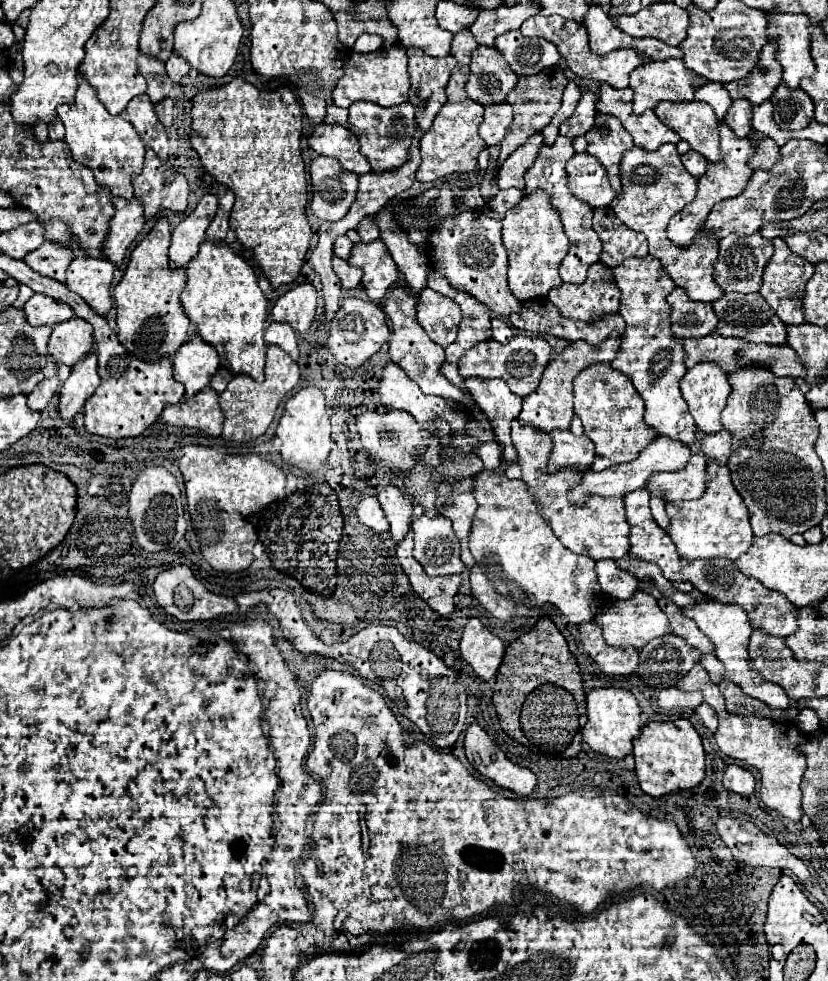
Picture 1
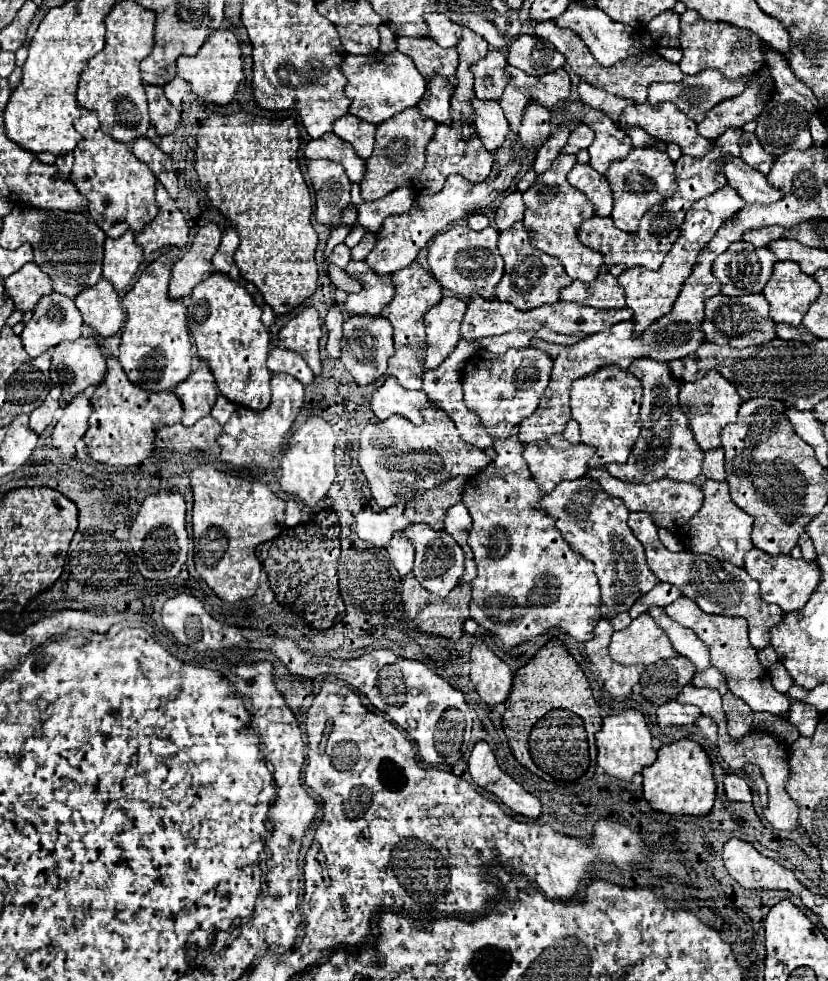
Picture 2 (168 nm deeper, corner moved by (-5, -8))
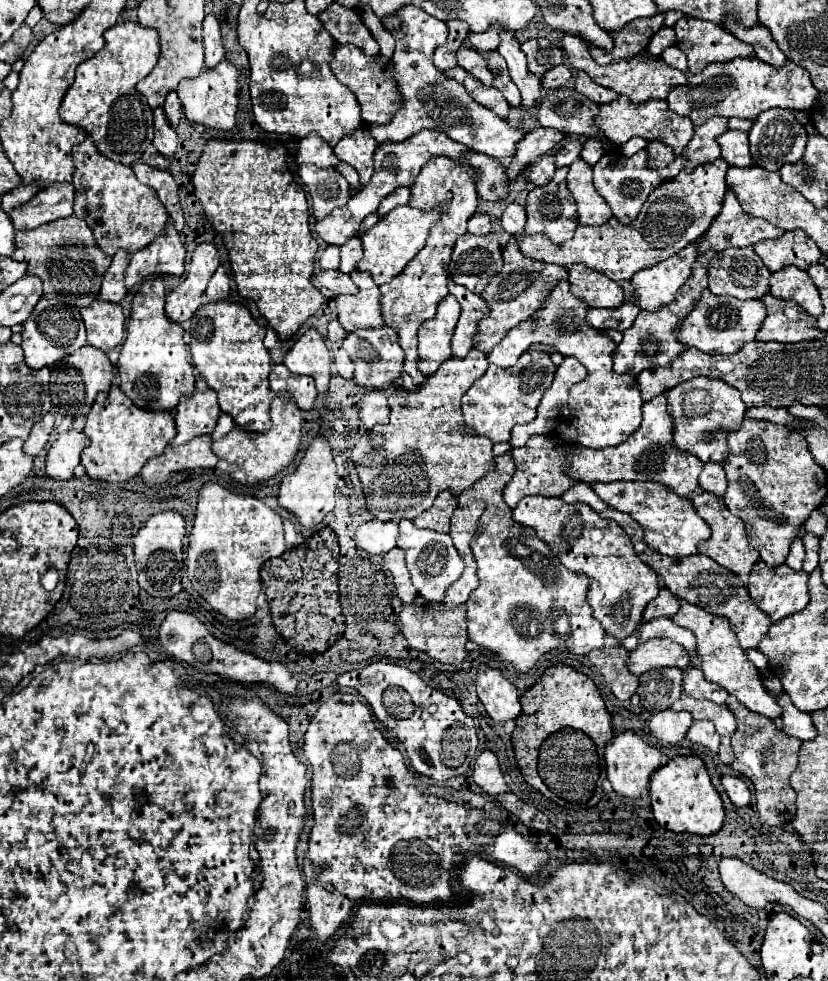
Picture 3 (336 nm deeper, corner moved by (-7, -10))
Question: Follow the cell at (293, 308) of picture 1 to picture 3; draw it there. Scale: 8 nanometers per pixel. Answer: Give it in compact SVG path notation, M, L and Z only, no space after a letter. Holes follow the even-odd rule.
M308 329L300 335L284 357L284 365L298 375L310 375L316 381L316 389L322 393L330 381L330 351L316 329Z

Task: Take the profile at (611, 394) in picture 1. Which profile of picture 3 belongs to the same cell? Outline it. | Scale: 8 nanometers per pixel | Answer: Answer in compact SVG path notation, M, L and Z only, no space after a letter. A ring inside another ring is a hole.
M560 281L546 299L546 303L542 305L542 309L536 311L530 319L512 327L506 333L506 337L492 349L488 361L500 367L510 367L534 343L546 343L556 347L556 351L562 355L576 357L588 369L588 377L570 389L570 399L568 399L570 423L578 429L578 443L592 449L616 447L640 427L642 421L640 407L644 401L636 377L618 375L612 369L612 353L616 343L606 335L602 335L598 329L590 327L584 315L586 315L586 303L570 295L568 281Z

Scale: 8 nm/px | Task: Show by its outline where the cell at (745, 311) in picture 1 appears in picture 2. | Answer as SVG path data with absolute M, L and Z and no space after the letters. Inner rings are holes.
M714 295L704 303L704 321L700 325L704 333L704 341L716 345L728 345L734 349L744 349L752 345L766 345L776 339L774 321L768 315L768 301L762 295L742 295L742 297L728 297L728 295Z

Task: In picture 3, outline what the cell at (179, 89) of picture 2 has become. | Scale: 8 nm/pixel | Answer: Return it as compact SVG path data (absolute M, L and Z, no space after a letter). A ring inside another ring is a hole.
M170 91L170 93L168 93L168 97L166 97L166 101L164 101L164 113L166 113L170 125L172 125L172 127L178 127L180 117L182 117L182 103L180 103L176 91Z

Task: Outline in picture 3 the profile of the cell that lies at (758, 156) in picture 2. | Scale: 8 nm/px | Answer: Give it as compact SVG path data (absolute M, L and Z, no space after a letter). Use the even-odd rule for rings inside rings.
M726 131L726 135L718 137L718 145L722 147L722 159L736 167L750 167L752 155L748 145L748 133L744 131Z

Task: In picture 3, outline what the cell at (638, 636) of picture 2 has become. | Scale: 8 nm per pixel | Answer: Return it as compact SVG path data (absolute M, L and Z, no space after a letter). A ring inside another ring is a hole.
M648 639L646 643L638 643L634 651L628 653L626 667L634 675L642 675L656 667L678 667L686 669L690 665L688 655L678 643L670 639Z

